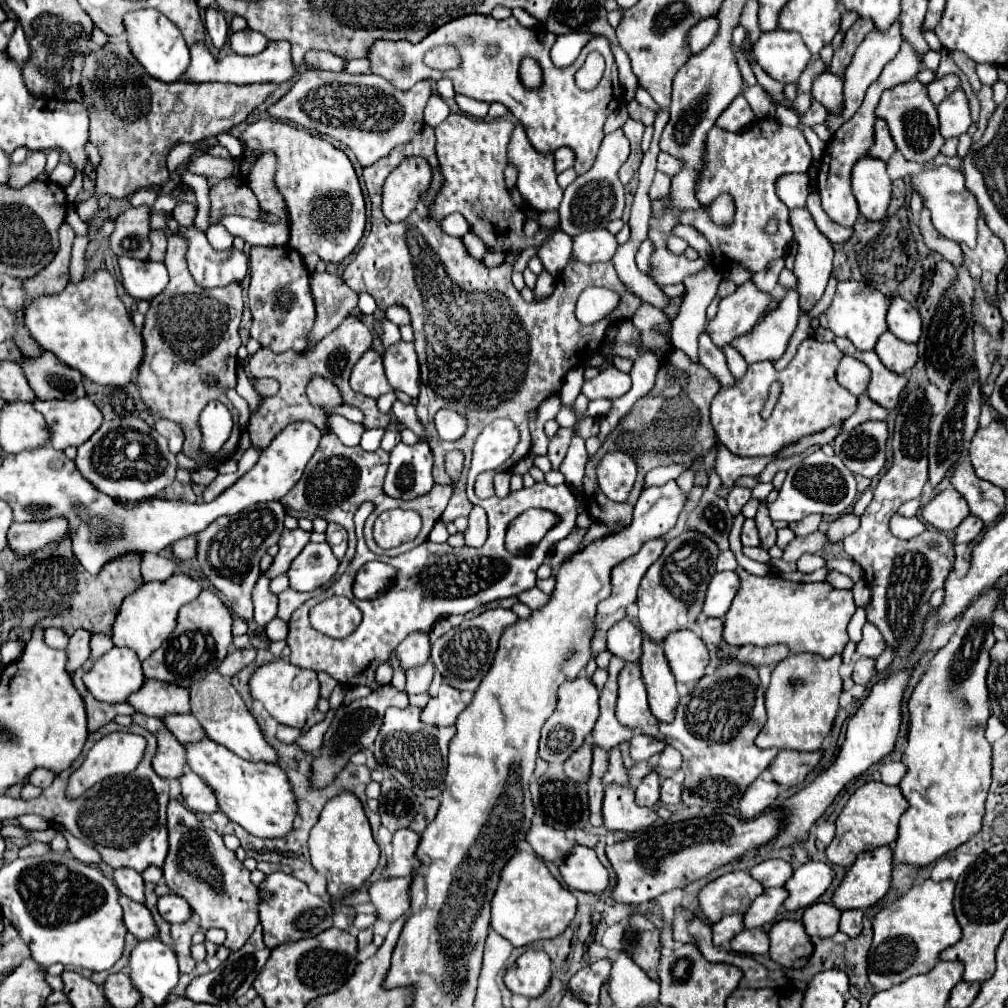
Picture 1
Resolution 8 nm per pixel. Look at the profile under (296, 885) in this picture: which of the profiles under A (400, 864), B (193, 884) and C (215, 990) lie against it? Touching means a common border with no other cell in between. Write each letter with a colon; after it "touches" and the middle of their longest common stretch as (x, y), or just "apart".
A: apart
B: touches (259, 904)
C: touches (262, 936)

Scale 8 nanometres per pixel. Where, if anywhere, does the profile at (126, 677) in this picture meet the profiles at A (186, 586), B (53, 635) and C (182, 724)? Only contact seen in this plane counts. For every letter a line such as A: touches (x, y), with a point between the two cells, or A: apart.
A: touches (131, 649)
B: apart
C: apart

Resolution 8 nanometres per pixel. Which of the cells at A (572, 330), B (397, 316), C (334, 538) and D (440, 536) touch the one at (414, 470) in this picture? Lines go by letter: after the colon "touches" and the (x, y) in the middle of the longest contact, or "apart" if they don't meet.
A: touches (432, 457)
B: apart
C: apart
D: apart

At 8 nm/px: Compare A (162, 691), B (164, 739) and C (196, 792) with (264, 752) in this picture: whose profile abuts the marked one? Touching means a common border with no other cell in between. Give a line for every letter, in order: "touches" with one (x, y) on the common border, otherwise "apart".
A: touches (189, 700)
B: apart
C: apart

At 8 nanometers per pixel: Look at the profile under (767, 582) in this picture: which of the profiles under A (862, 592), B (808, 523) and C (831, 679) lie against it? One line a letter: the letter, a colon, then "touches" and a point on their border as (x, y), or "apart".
A: touches (853, 599)
B: apart
C: touches (816, 654)

